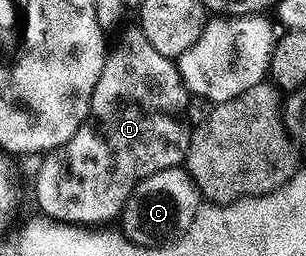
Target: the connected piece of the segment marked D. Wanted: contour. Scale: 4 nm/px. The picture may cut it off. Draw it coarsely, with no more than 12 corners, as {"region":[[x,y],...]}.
{"region":[[131,26],[77,134],[40,159],[38,211],[116,219],[186,161],[176,61]]}

